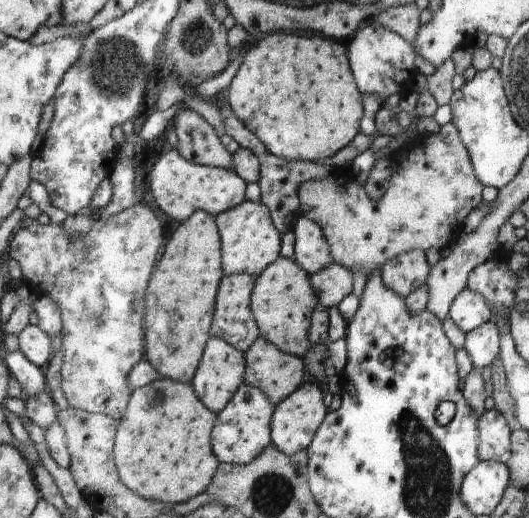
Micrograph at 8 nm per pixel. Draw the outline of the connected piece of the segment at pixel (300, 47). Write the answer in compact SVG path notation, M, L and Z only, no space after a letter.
M275 32L267 35L243 57L229 85L229 107L235 117L259 138L269 153L287 161L327 162L355 139L363 117L360 88L351 73L350 61L347 59L347 46L343 47L341 43L321 34Z

